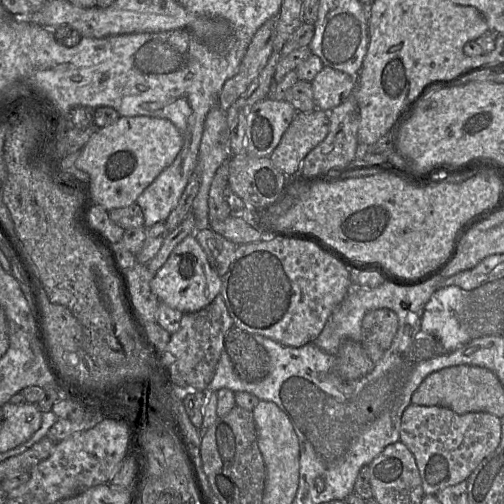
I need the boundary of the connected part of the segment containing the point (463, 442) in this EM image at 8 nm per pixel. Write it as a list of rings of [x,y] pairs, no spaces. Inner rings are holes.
[[[411,403],[403,412],[400,441],[413,453],[425,495],[466,481],[474,469],[494,452],[501,441],[501,419],[488,412],[458,414],[441,406]]]

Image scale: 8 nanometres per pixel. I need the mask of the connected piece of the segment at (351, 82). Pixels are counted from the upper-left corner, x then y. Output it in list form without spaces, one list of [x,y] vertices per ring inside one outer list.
[[[324,66],[311,81],[316,108],[331,111],[344,102],[355,87],[355,77]]]

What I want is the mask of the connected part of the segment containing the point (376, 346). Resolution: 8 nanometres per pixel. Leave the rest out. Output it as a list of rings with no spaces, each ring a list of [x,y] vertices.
[[[389,308],[369,311],[362,320],[362,346],[377,363],[391,346],[399,327],[397,314]]]

